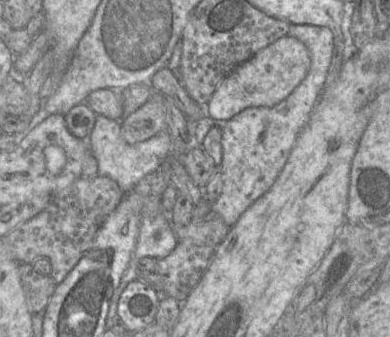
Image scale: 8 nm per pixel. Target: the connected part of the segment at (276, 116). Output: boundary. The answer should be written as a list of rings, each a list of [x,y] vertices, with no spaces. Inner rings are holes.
[[[291,24],[288,35],[300,40],[309,50],[311,65],[306,77],[277,105],[247,108],[220,125],[222,162],[219,172],[223,187],[221,194],[212,204],[212,211],[222,217],[230,228],[272,187],[283,170],[298,135],[307,124],[324,87],[334,48],[332,31],[325,26]]]

